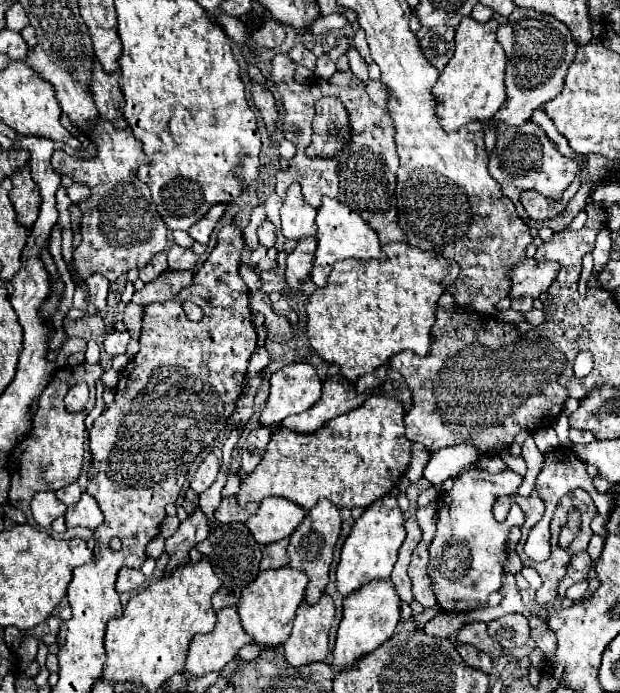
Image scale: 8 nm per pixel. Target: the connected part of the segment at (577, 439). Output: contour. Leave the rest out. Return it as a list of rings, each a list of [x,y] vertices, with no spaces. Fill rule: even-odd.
[[[571,428],[569,438],[573,444],[589,444],[595,440],[595,436],[589,430],[575,430],[575,428]]]

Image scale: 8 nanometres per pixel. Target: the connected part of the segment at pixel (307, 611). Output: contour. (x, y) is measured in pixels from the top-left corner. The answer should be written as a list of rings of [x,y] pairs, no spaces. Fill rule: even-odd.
[[[321,594],[317,604],[303,602],[297,610],[293,632],[283,644],[291,666],[321,662],[327,656],[327,636],[333,624],[335,606],[329,594]]]

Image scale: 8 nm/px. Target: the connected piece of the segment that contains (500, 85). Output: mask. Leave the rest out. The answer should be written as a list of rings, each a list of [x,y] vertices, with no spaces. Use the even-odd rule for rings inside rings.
[[[463,18],[455,32],[455,54],[441,72],[437,84],[433,86],[435,98],[441,102],[441,126],[445,132],[457,132],[461,126],[469,124],[469,120],[489,122],[495,112],[505,102],[505,50],[497,42],[495,32],[499,24],[497,20],[489,20],[485,24],[469,18]]]

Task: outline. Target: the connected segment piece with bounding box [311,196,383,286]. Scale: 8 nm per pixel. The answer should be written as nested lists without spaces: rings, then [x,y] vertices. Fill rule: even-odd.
[[[327,196],[323,198],[323,204],[317,210],[317,240],[319,244],[315,250],[315,262],[311,270],[311,280],[317,286],[327,286],[329,270],[339,260],[357,258],[357,260],[367,262],[371,258],[383,258],[383,248],[381,248],[377,232],[371,226],[367,226],[367,222],[359,218],[359,214],[349,210],[349,206],[343,206],[341,202]]]

